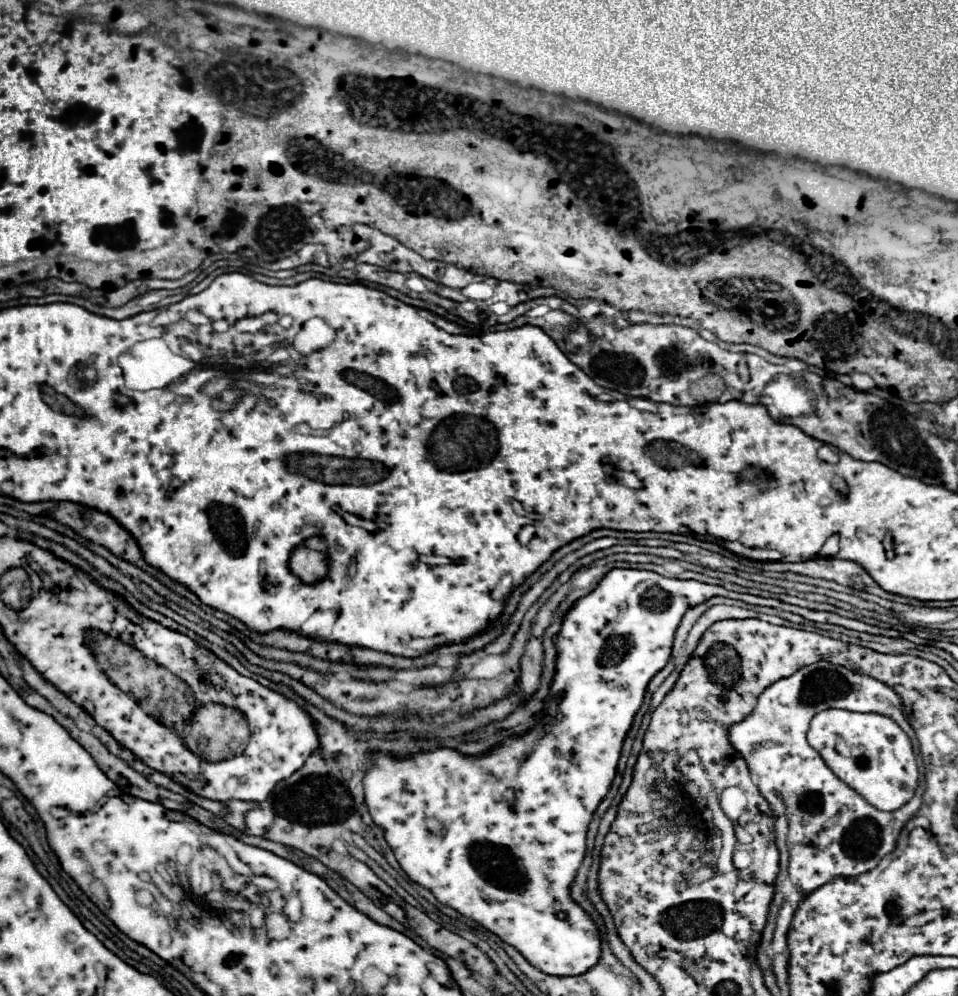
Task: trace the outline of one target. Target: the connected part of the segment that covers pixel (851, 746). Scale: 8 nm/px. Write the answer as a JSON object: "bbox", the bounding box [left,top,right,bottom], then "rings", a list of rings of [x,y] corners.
{"bbox":[807,710,918,810],"rings":[[[824,710],[810,721],[807,741],[826,766],[868,804],[880,810],[898,810],[918,786],[918,768],[910,738],[900,726],[880,714],[858,714],[848,710]]]}

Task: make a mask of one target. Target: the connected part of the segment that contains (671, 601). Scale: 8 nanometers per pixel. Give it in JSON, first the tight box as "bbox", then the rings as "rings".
{"bbox":[364,568,926,976],"rings":[[[612,568],[590,594],[578,598],[564,614],[562,628],[554,640],[558,670],[554,670],[548,692],[554,700],[546,700],[546,714],[538,722],[538,726],[542,724],[544,736],[536,740],[534,750],[532,734],[504,732],[502,740],[482,754],[464,754],[448,748],[416,750],[406,756],[382,750],[366,752],[370,766],[364,776],[364,800],[374,824],[384,830],[386,842],[408,878],[428,888],[438,902],[458,910],[462,916],[514,946],[538,970],[552,976],[576,976],[590,970],[600,956],[600,934],[590,916],[568,898],[568,886],[586,852],[586,830],[596,806],[608,794],[616,776],[620,750],[634,714],[642,706],[646,686],[670,658],[674,632],[684,612],[712,596],[772,606],[800,614],[810,622],[828,622],[868,634],[902,636],[926,644],[926,640],[910,632],[882,630],[832,612],[790,606],[776,598],[728,592],[722,586],[664,578],[652,571]]]}

